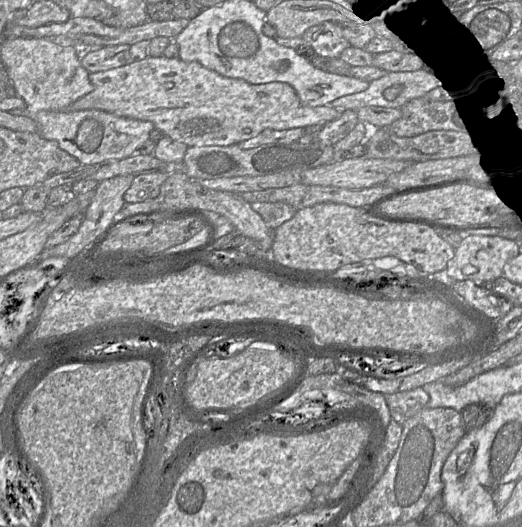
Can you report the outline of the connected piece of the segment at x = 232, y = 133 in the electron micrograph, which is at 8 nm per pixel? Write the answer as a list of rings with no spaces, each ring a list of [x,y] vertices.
[[[164,55],[146,56],[121,67],[92,72],[93,89],[77,99],[68,110],[97,109],[121,117],[150,121],[164,136],[191,146],[227,146],[257,136],[266,129],[286,130],[329,122],[341,112],[331,105],[310,107],[301,102],[286,82],[251,84],[229,78],[196,61]]]

